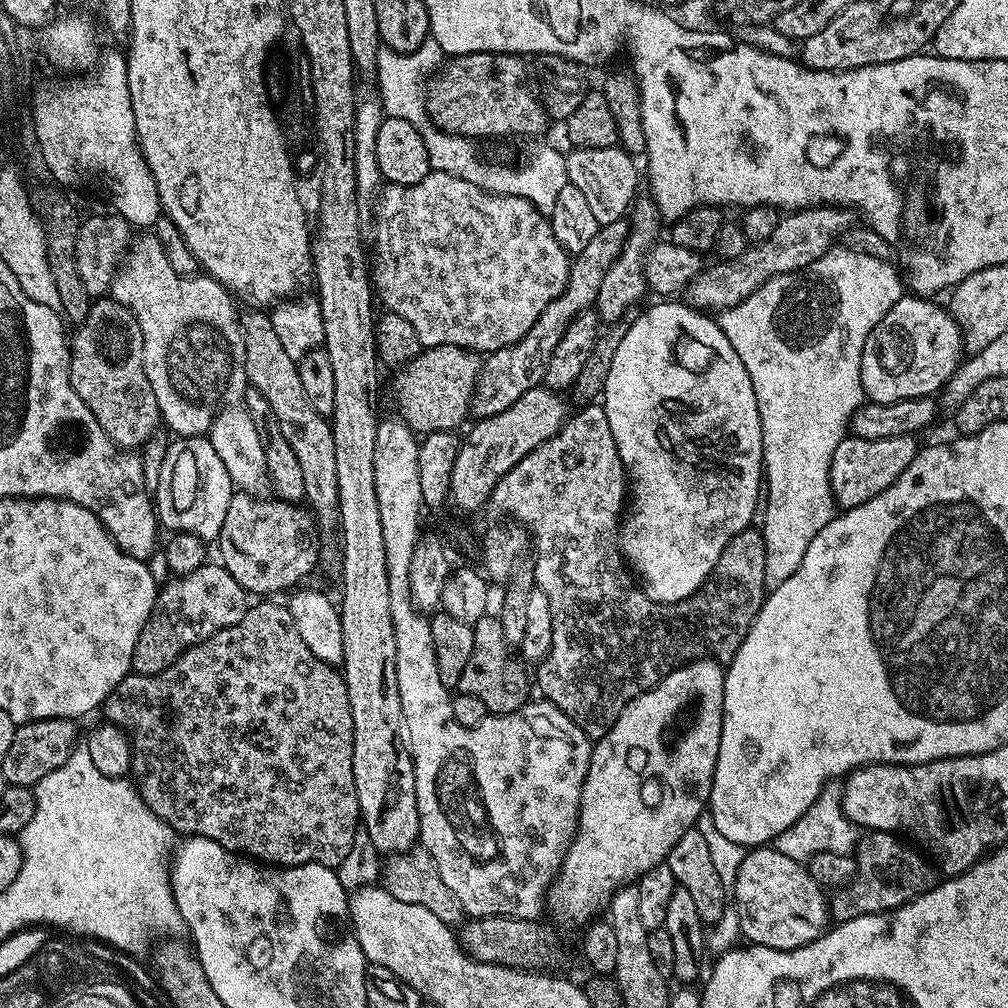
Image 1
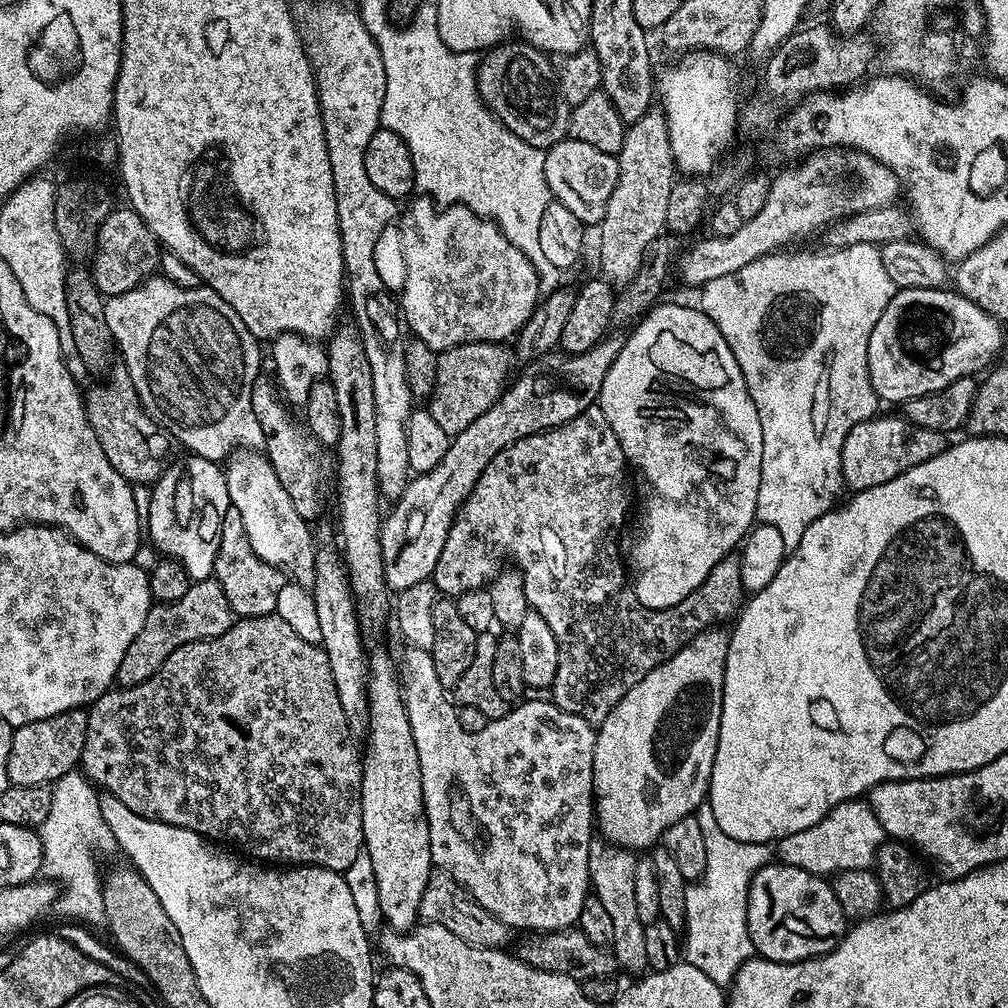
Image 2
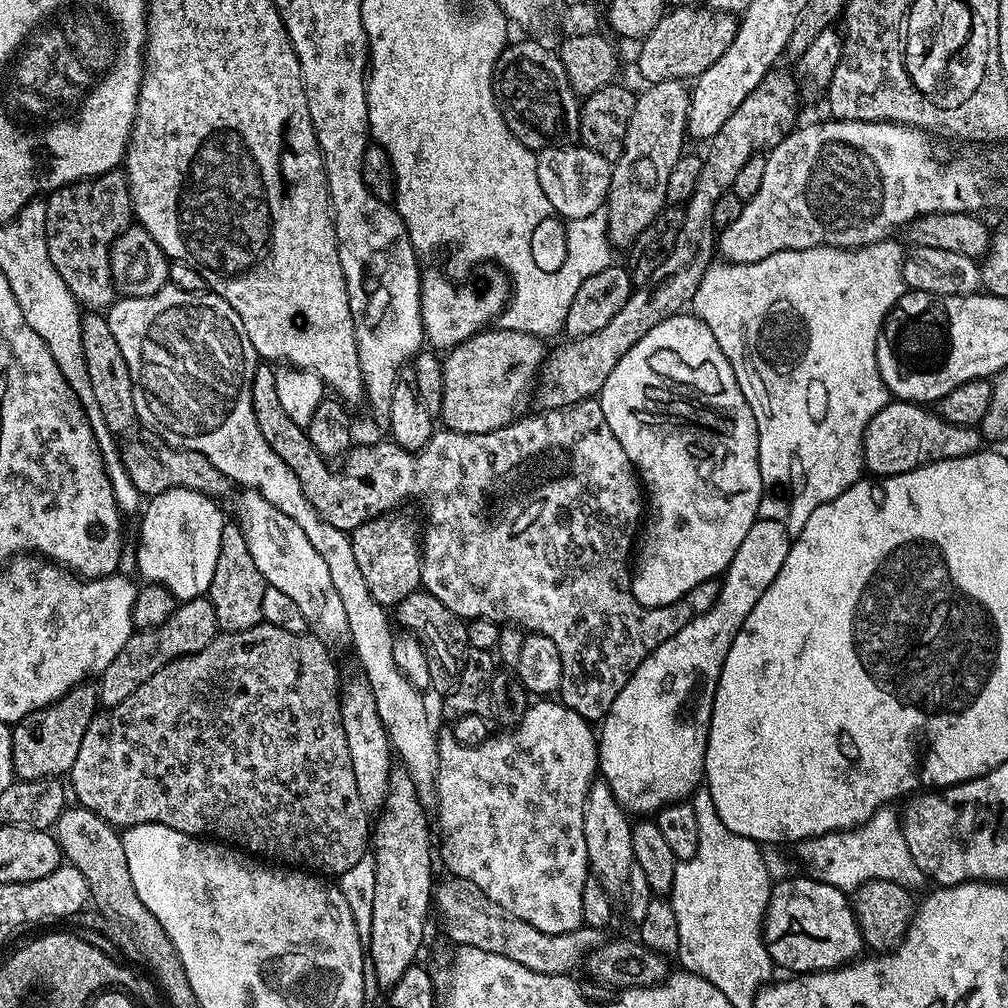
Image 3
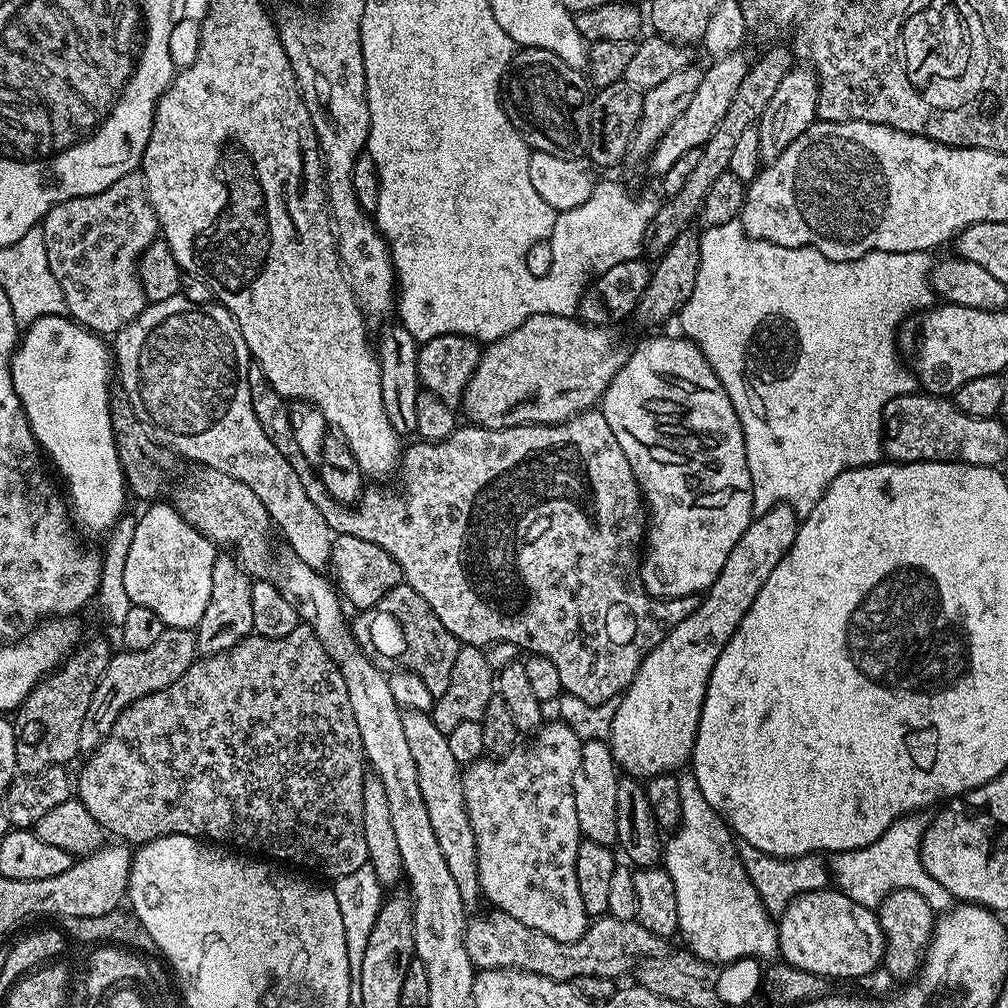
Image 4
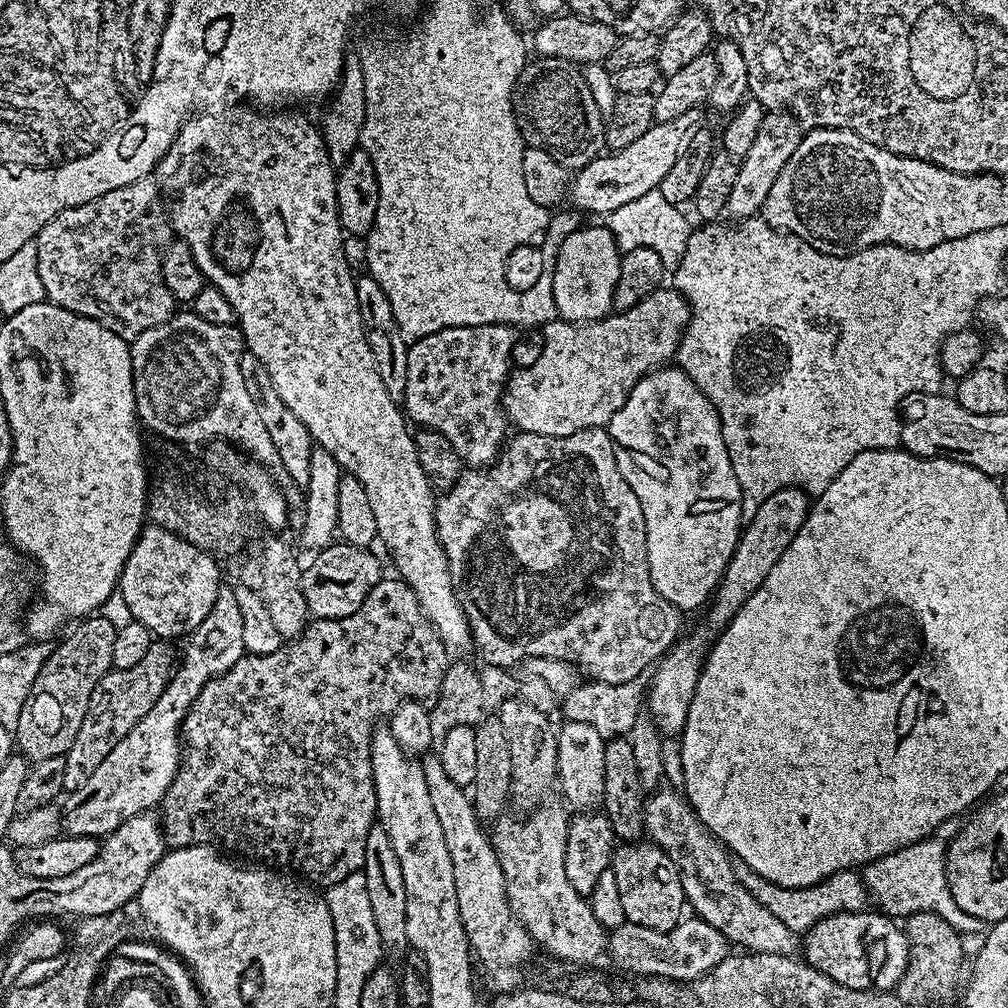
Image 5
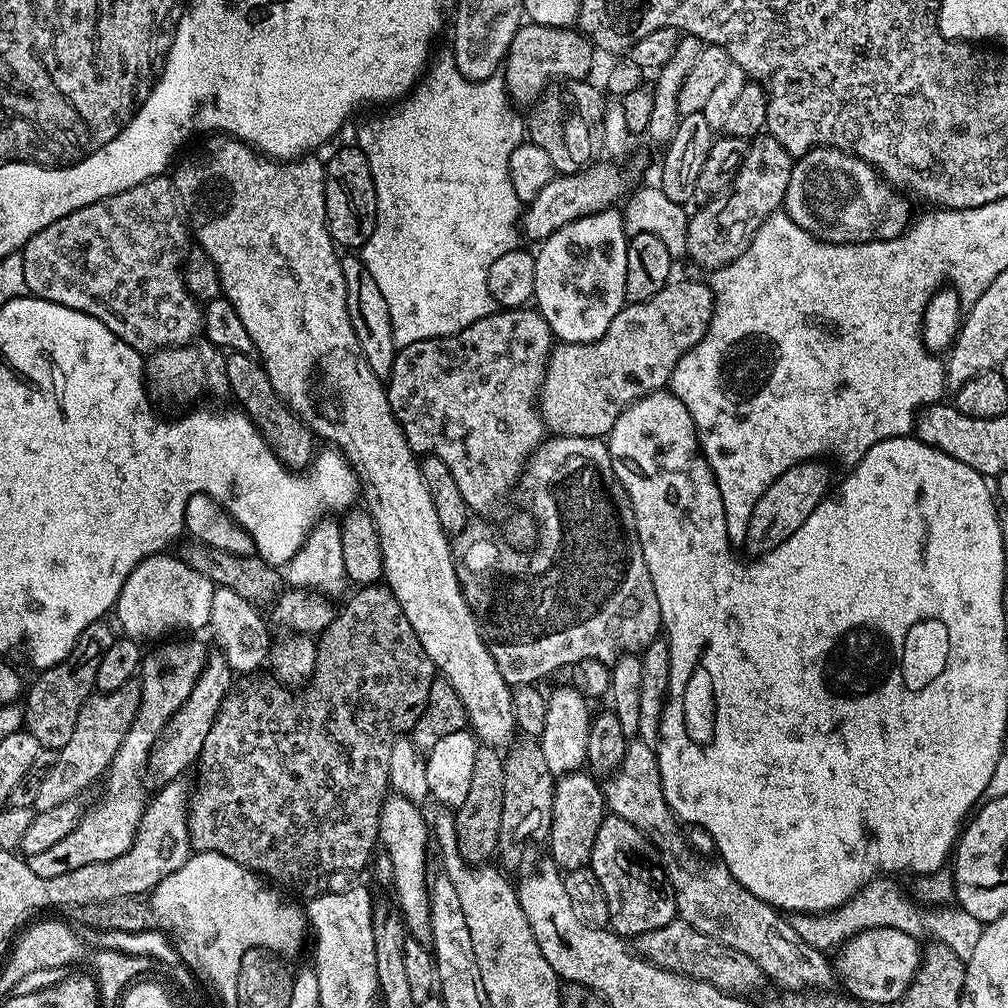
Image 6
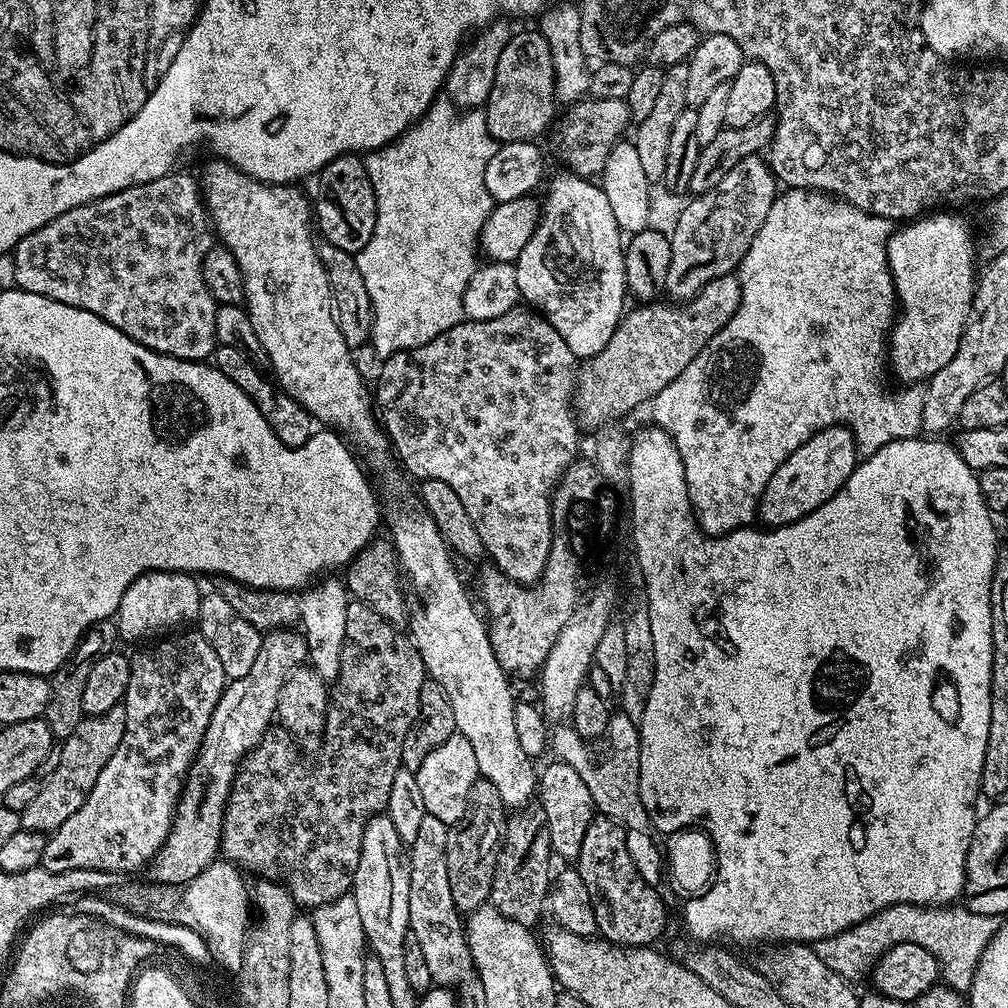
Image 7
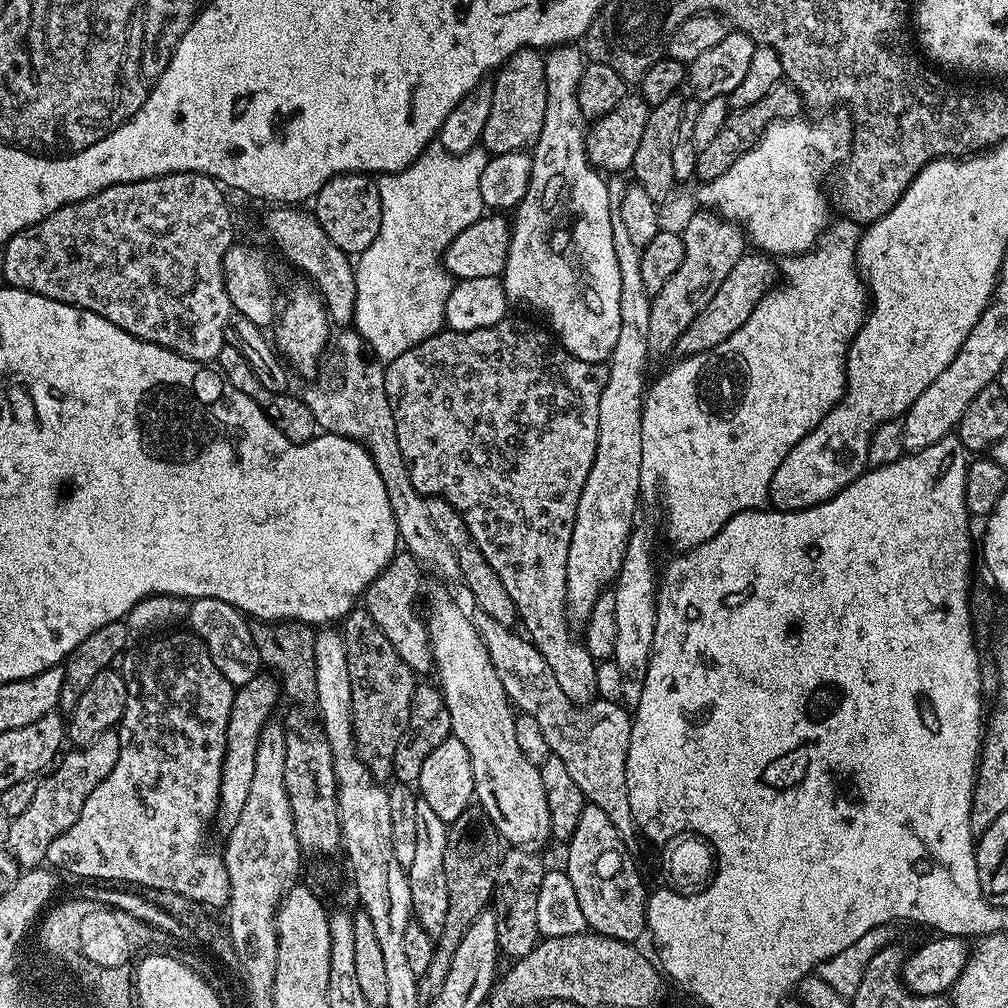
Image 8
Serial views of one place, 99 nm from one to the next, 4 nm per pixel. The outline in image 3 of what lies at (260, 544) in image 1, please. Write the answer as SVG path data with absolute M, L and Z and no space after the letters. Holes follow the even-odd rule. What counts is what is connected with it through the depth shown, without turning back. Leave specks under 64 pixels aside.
M225 523L222 530L222 546L218 550L218 566L214 566L214 578L206 593L212 601L216 615L216 627L220 632L237 632L250 630L250 626L261 623L262 594L265 590L262 574L258 574L258 566L254 566L254 558L250 558L250 550L246 546L244 531L239 523Z

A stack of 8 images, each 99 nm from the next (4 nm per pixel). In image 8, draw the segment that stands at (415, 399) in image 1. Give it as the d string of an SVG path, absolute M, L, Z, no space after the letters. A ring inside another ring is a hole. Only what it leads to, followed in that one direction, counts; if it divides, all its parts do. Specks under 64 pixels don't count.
M745 254L738 261L734 270L730 270L730 274L726 274L726 278L718 286L714 298L710 298L706 310L702 310L702 314L698 314L698 318L694 318L694 322L690 322L690 326L686 326L686 330L678 338L675 347L675 351L680 352L681 357L702 354L706 350L726 342L726 338L730 338L730 334L734 334L734 330L738 330L746 322L746 318L750 318L754 306L758 306L760 299L777 283L777 265L775 268L771 264L773 261L767 255L755 255Z

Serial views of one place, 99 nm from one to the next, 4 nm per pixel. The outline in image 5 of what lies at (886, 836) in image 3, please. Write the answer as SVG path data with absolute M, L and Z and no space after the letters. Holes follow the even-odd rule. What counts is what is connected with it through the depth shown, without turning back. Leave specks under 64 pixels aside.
M950 819L924 840L865 864L862 879L871 903L893 918L907 918L916 912L933 912L938 914L938 918L950 922L950 926L954 926L954 930L961 934L972 932L975 928L983 929L985 920L966 914L962 906L954 902L954 894L950 894L950 882L946 878L944 857L948 855L948 845L952 837L960 833L961 827L959 819Z

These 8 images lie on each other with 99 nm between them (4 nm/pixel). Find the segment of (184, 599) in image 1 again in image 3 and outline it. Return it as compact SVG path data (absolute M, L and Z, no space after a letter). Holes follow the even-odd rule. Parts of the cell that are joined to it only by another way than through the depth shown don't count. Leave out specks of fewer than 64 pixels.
M207 598L186 600L177 603L174 614L162 622L157 628L145 628L133 631L132 637L118 650L118 658L106 666L106 670L98 677L98 700L104 708L113 708L122 702L122 698L130 698L150 674L158 674L162 666L166 666L179 656L188 656L191 652L202 650L218 634L216 615L212 601Z

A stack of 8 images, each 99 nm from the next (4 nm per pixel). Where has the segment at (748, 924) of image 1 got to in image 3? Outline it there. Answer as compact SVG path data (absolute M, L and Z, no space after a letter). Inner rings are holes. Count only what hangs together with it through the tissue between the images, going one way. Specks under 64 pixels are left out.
M793 875L787 880L773 883L768 908L764 916L764 942L766 950L777 969L785 968L788 974L829 972L832 968L843 968L855 961L865 951L864 934L856 925L849 897L829 884L823 884L807 875Z

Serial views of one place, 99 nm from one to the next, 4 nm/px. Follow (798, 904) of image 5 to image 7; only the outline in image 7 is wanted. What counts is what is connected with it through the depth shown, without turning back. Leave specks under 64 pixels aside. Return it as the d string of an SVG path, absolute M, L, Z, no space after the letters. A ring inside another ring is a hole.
M895 904L858 922L842 934L815 941L814 947L818 958L822 958L834 974L846 981L857 982L871 973L883 952L889 952L899 944L922 946L930 950L930 954L934 954L940 963L943 983L957 990L967 990L972 987L972 976L976 973L980 955L1000 925L997 917L974 914L967 906Z

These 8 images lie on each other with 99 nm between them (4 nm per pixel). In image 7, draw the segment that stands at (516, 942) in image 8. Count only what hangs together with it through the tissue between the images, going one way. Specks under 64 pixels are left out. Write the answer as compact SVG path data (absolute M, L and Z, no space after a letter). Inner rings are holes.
M529 802L523 808L517 808L507 817L504 835L496 853L494 882L490 902L506 918L518 922L530 929L537 927L540 915L545 914L549 903L550 874L554 853L550 842L550 830L546 814L539 803Z

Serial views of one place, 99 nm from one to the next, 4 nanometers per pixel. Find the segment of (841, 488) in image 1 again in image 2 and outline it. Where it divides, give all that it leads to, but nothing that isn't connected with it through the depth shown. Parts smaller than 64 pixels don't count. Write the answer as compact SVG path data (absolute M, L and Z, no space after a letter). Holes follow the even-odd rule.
M877 414L871 420L858 422L850 430L850 434L846 434L846 442L842 446L844 483L849 489L852 488L853 493L882 486L882 482L890 482L898 478L898 474L922 462L930 462L930 458L942 454L945 447L945 433L914 426L914 422L904 419L900 414L896 416Z

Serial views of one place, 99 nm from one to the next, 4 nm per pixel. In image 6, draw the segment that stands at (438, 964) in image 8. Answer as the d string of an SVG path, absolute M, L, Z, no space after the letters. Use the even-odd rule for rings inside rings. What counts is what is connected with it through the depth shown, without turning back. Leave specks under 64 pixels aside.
M480 746L476 749L474 771L470 778L470 791L466 793L466 802L455 813L456 844L460 847L462 858L473 866L484 866L497 855L502 830L502 794L506 786L504 773L505 757L495 748Z

